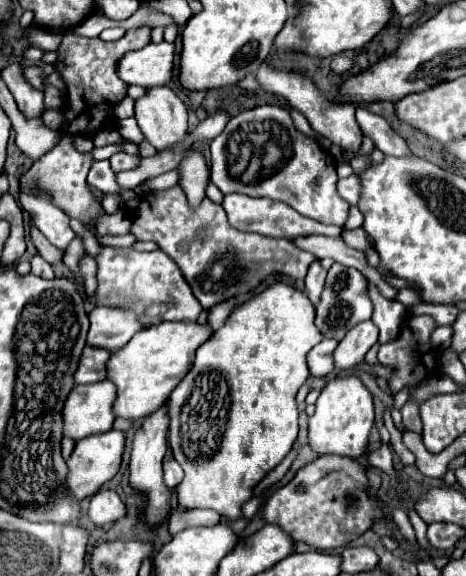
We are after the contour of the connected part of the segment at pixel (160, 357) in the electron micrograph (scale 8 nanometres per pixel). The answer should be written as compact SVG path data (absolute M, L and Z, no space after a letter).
M172 321L142 329L126 347L118 349L108 361L108 379L118 387L118 399L114 405L116 417L142 419L160 409L180 379L192 369L196 349L212 337L212 327L192 321Z

